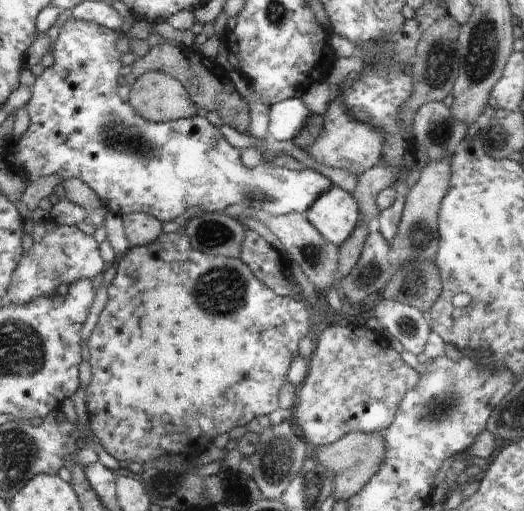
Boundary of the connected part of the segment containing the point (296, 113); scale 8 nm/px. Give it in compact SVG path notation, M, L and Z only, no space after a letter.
M299 97L289 98L269 109L267 134L274 140L294 140L306 126L310 114L314 114Z

